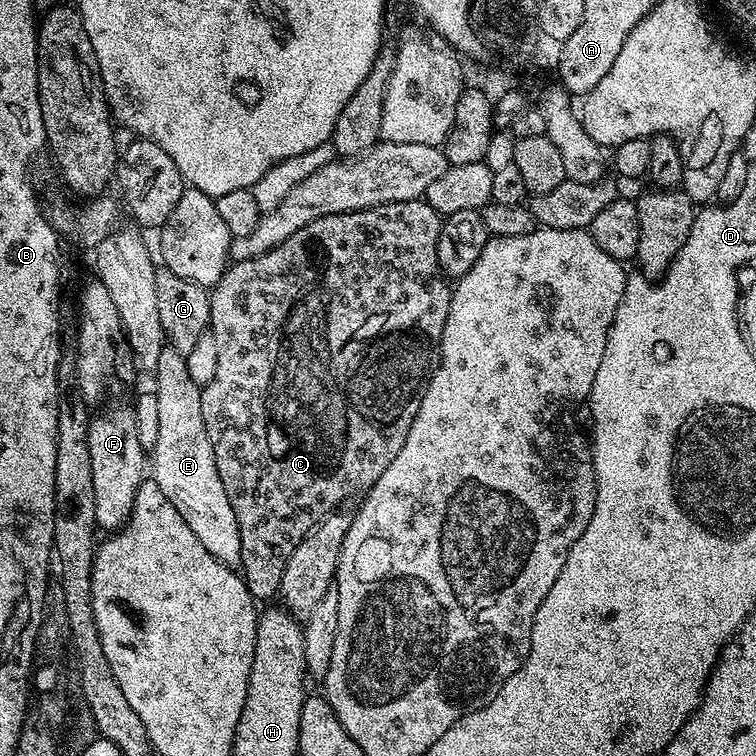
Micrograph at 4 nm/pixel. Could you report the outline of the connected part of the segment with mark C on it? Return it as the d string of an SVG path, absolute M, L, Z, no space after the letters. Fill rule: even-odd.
M380 210L339 212L318 218L302 226L302 230L290 234L290 238L286 238L286 242L274 250L255 256L252 260L235 261L225 267L223 276L210 292L210 331L218 346L218 370L214 370L212 381L200 390L202 422L214 450L218 478L222 478L222 486L230 498L230 506L238 522L239 567L244 568L242 576L248 585L248 592L257 601L268 600L279 593L280 579L284 577L290 554L294 554L296 547L311 534L312 529L344 506L351 496L359 497L367 493L374 482L382 478L386 466L398 458L398 450L402 450L403 441L392 442L386 436L397 432L397 419L403 412L411 413L415 409L418 394L423 393L438 364L440 336L450 314L453 289L441 275L440 264L436 261L437 233L416 232L412 224L404 228L402 221L392 216L383 216L382 213ZM395 240L404 240L404 264L396 264L396 248L392 245Z

